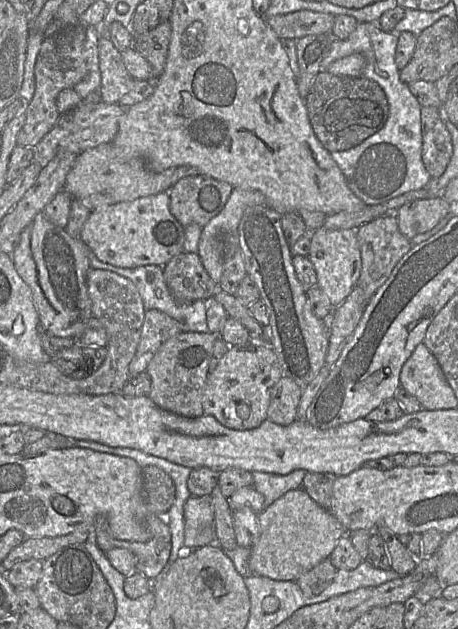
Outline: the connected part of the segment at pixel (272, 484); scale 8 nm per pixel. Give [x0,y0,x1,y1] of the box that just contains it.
[253,469,306,507]

